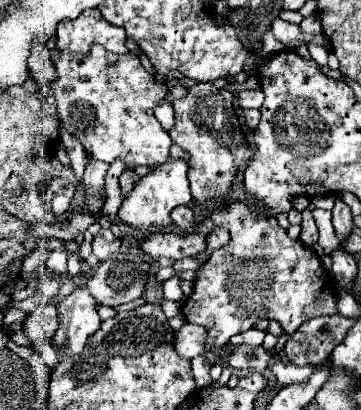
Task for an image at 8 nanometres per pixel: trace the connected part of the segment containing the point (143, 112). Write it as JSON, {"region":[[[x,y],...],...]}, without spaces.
{"region":[[[92,45],[90,55],[72,55],[68,51],[56,49],[52,51],[52,59],[58,71],[58,79],[54,81],[54,99],[60,121],[80,139],[88,155],[106,163],[112,163],[114,159],[122,159],[126,163],[126,169],[136,169],[140,165],[152,167],[168,159],[172,139],[166,133],[166,129],[158,123],[152,111],[158,105],[158,101],[168,95],[166,85],[156,83],[154,75],[144,71],[138,55],[134,53],[116,55],[100,45]]]}

